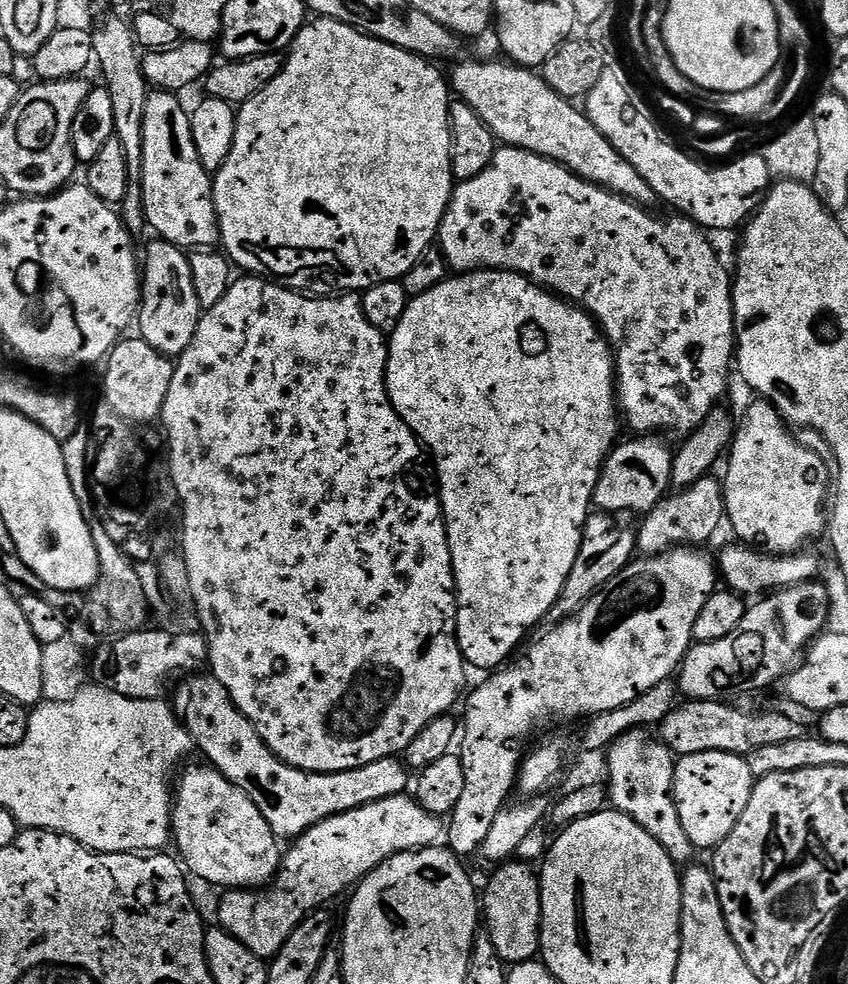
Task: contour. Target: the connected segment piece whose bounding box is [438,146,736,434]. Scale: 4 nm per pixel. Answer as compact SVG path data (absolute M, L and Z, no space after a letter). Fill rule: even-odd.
M497 147L494 158L482 174L469 180L459 181L452 189L446 214L440 223L438 247L443 252L449 269L453 273L465 272L517 272L549 292L581 307L602 329L603 335L614 349L616 383L618 385L618 408L623 419L636 434L656 434L660 428L669 428L672 432L691 434L703 424L707 416L717 411L720 399L728 388L728 375L734 372L734 353L736 351L736 319L732 313L733 277L724 269L718 253L707 240L705 229L695 220L679 214L672 214L669 220L660 216L651 216L647 207L641 206L606 188L599 188L588 180L575 176L569 168L556 160L547 160L545 156L534 154L521 148Z

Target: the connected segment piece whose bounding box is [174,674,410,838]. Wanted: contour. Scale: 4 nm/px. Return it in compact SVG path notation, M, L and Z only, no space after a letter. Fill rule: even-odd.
M189 675L175 688L174 711L192 735L193 745L202 755L208 756L207 763L211 767L238 786L238 790L245 792L250 802L262 810L262 818L270 822L270 830L277 838L299 838L326 818L358 810L370 802L402 796L409 791L409 769L403 759L395 756L341 772L304 772L279 760L262 742L258 730L254 730L252 723L233 706L226 686L222 686L214 675Z

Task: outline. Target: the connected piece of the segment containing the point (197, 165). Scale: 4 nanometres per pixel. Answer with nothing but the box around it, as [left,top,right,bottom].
[142,91,220,250]

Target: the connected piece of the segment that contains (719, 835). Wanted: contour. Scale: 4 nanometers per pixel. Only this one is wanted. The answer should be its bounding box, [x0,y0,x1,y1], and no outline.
[672,752,754,850]

